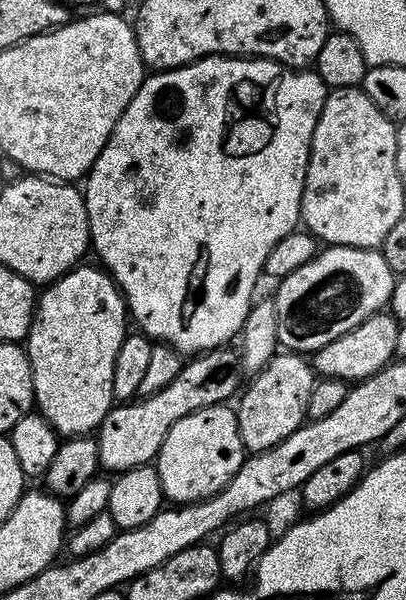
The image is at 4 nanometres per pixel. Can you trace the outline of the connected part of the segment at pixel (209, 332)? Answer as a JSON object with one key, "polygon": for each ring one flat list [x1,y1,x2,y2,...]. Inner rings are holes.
{"polygon":[[208,55,206,59,198,59,196,63,190,63,188,67,174,67,172,71,156,71,148,74,143,80,143,84,137,89,137,93,133,97,133,101,129,101,129,105,125,109,125,113,121,113,121,117,117,121,117,125,113,129,113,133,109,137,107,147,101,149,101,153,97,157,97,161,91,166,90,171,85,176,85,198,87,201,87,216,89,217,89,229,91,230,91,247,93,251,99,254,98,262,102,264,108,275,115,284,118,285,123,299,127,302,127,310,130,318,133,320,140,332,146,335,152,341,165,343,187,357,194,357,205,351,214,351,222,348,231,338,238,336,243,330,243,322,249,313,251,304,256,298,255,286,258,285,259,279,263,275,263,266,265,265,265,257,269,257,269,252,273,250,273,245,277,245,277,241,281,241,281,237,285,237,291,231,296,230,300,226,301,216,301,197,303,196,303,182,305,181,305,173,307,172,307,162,311,156,311,138,313,137,313,129,317,125,317,117,321,117,321,109,325,105,329,94,329,89,321,81,321,77,313,69,296,69,286,67,284,63,278,63,276,59,260,59,258,57,236,57,234,55]]}

